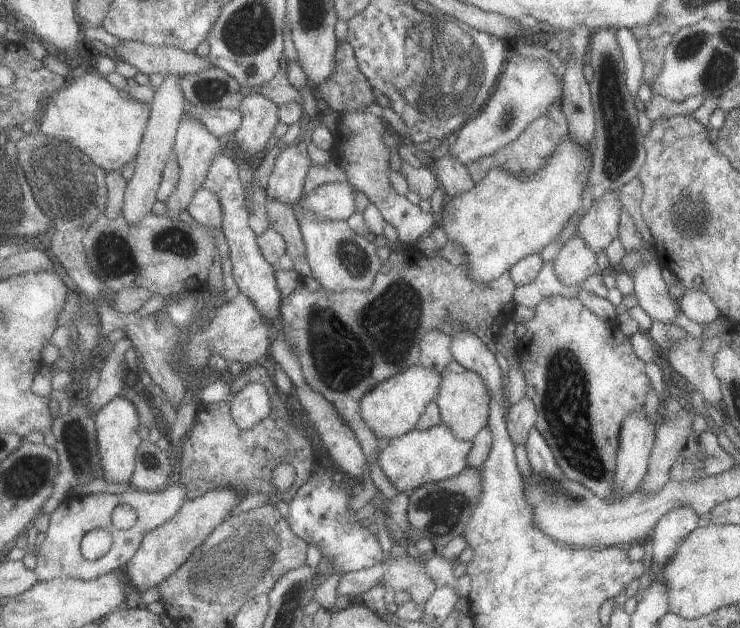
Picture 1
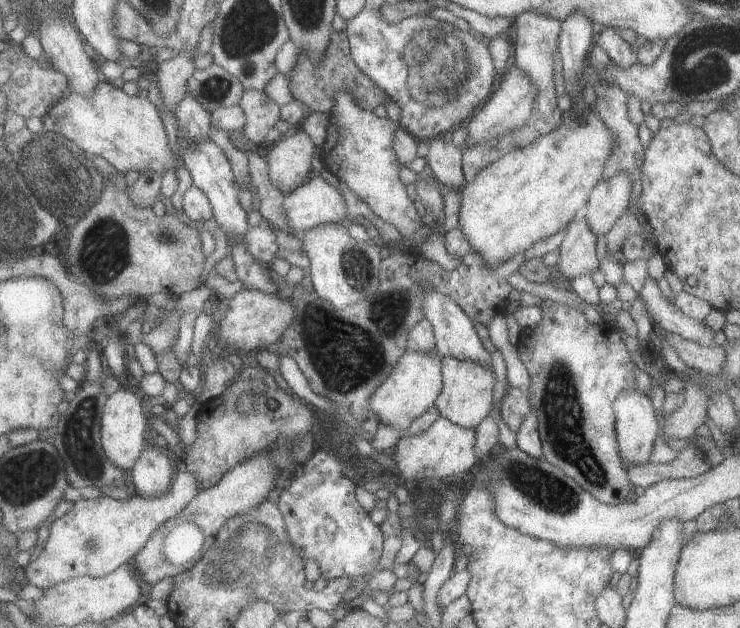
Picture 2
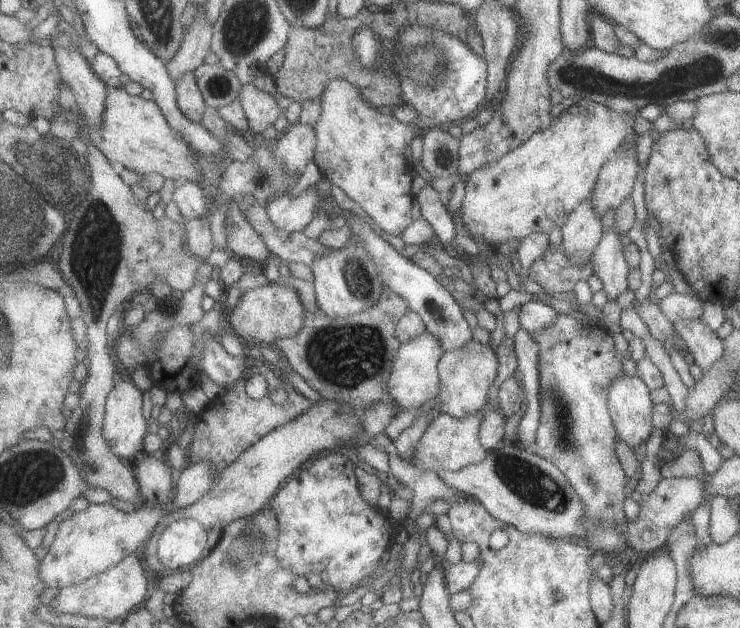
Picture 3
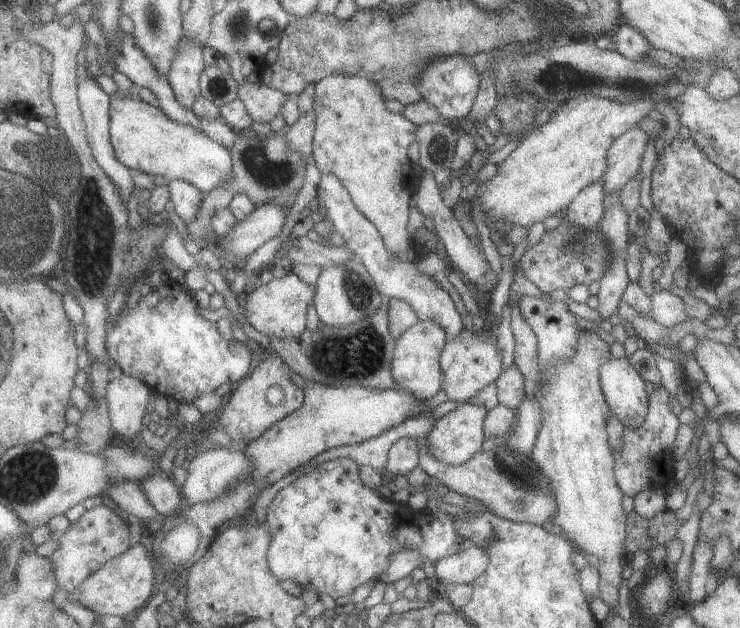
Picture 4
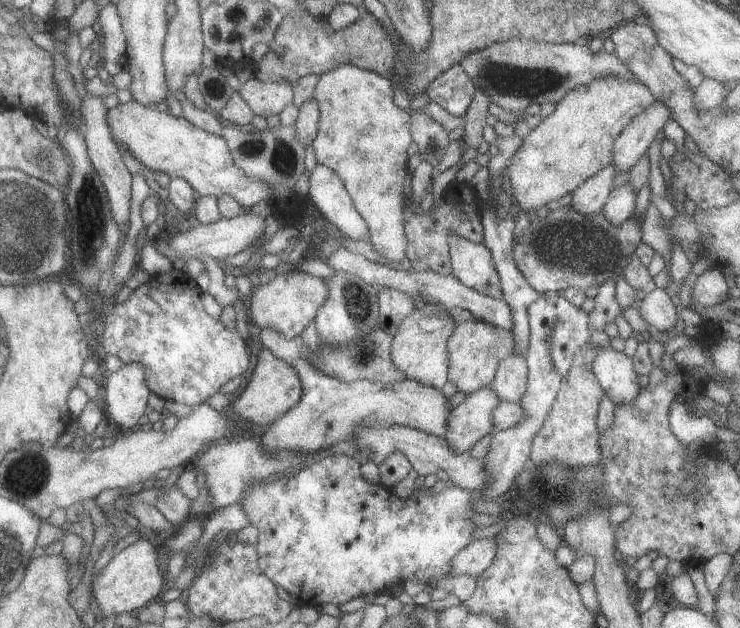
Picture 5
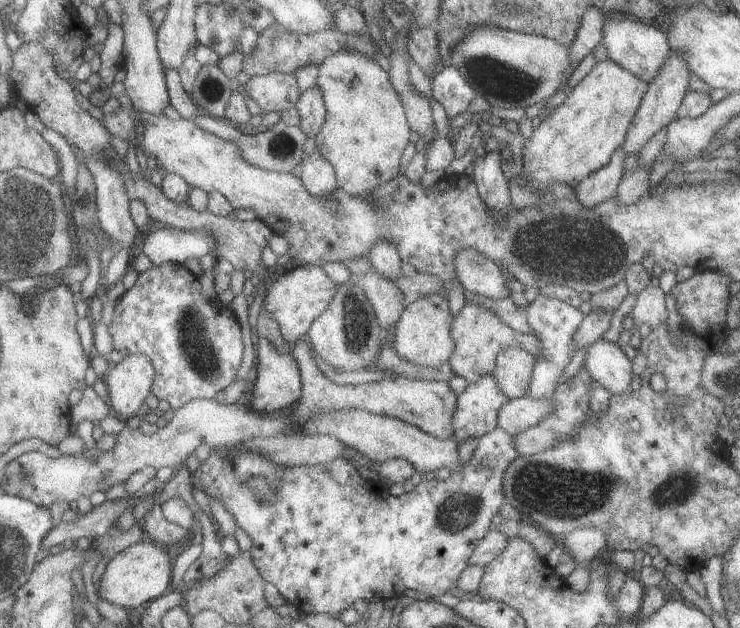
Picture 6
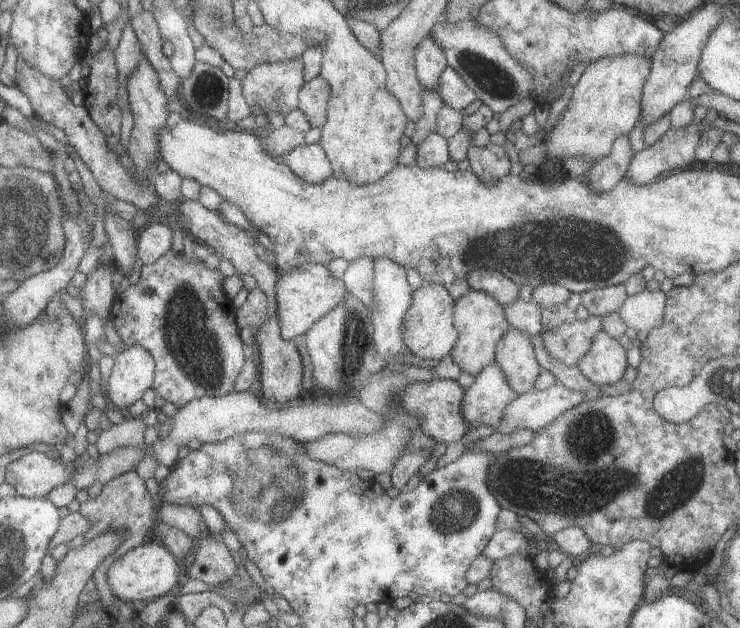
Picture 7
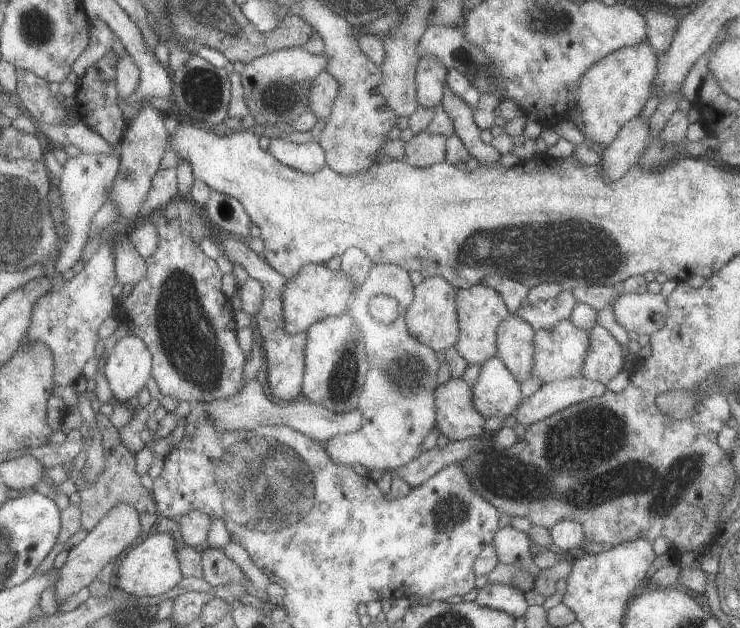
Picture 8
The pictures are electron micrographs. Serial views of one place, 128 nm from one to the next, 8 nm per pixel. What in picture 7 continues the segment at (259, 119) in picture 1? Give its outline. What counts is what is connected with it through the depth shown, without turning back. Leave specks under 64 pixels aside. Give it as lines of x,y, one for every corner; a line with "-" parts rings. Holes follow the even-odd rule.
300,58
284,60
284,62
258,64
252,71
246,72
241,83
244,100
250,106
258,106
266,114
278,112
278,114
285,115
291,110
298,109
299,92
305,83
304,64

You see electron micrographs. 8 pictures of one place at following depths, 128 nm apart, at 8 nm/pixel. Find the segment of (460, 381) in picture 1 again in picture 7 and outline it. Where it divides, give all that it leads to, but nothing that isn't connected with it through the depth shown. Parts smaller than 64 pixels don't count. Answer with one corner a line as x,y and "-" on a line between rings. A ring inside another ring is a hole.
470,289
462,298
455,300
452,322
458,338
449,353
462,372
478,376
486,366
490,366
495,361
495,347
498,340
510,328
504,314
504,307
490,294
-
541,334
531,337
532,346
534,346
534,356
536,356
541,371
549,370
554,374
556,379
560,381
566,388
576,390
580,394
584,394
586,400
596,400
602,396
600,392
600,385
592,384
575,365
572,367
554,360
548,352
546,346
542,342

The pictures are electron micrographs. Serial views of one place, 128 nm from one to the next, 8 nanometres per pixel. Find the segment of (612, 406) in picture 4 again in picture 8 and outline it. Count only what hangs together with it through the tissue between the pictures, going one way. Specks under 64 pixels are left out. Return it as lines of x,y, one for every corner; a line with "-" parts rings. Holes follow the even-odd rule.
594,325
589,330
589,338
590,346
580,372
588,380
608,384
624,369
624,350
602,326

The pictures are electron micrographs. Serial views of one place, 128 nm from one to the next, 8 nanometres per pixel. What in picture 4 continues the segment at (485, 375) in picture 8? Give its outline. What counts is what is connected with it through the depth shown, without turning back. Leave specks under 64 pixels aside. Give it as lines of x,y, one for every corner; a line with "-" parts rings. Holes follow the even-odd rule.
470,401
469,403
458,405
458,408
439,418
426,437
430,456
434,456
436,460
440,460
444,464
458,466
459,464
464,464
466,460
470,460
474,454
478,454
486,437
483,424
488,411
484,406

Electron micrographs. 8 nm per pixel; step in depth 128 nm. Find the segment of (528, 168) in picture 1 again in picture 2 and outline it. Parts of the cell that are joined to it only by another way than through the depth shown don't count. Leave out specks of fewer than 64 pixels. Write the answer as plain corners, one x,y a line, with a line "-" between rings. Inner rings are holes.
522,12
515,16
516,23
516,44
514,44
514,66
530,76
532,84
538,90
538,96
534,98
534,110
528,122
518,128
516,132
506,132
504,136
496,140
486,140
482,144
474,144
466,148
462,154
462,168
465,180
470,182
474,176
486,168
489,164
502,158
507,152
522,148
538,140
539,136
554,132
562,122
562,111
556,104
557,93
554,90
554,58
556,58
558,37
561,31
561,20
554,20
552,16
542,16
538,12

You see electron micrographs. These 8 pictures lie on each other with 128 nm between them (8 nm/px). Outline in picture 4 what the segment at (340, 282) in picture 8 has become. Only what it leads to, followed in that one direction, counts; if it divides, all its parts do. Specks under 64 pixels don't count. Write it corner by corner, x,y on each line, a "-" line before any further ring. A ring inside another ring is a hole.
290,272
282,278
273,278
259,288
241,296
241,309
238,316
245,320
260,334
279,339
296,338
307,328
306,323
313,304
316,287
302,282
296,274

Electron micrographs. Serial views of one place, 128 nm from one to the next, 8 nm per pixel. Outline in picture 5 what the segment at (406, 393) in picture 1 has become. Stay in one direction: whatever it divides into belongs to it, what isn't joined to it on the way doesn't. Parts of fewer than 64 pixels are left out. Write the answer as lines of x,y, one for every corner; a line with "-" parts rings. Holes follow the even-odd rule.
426,303
424,308
415,308
406,316
393,336
391,344
392,364
406,379
416,380
418,384
441,389
447,381
448,350
447,340
455,329
454,319
449,310
441,304

